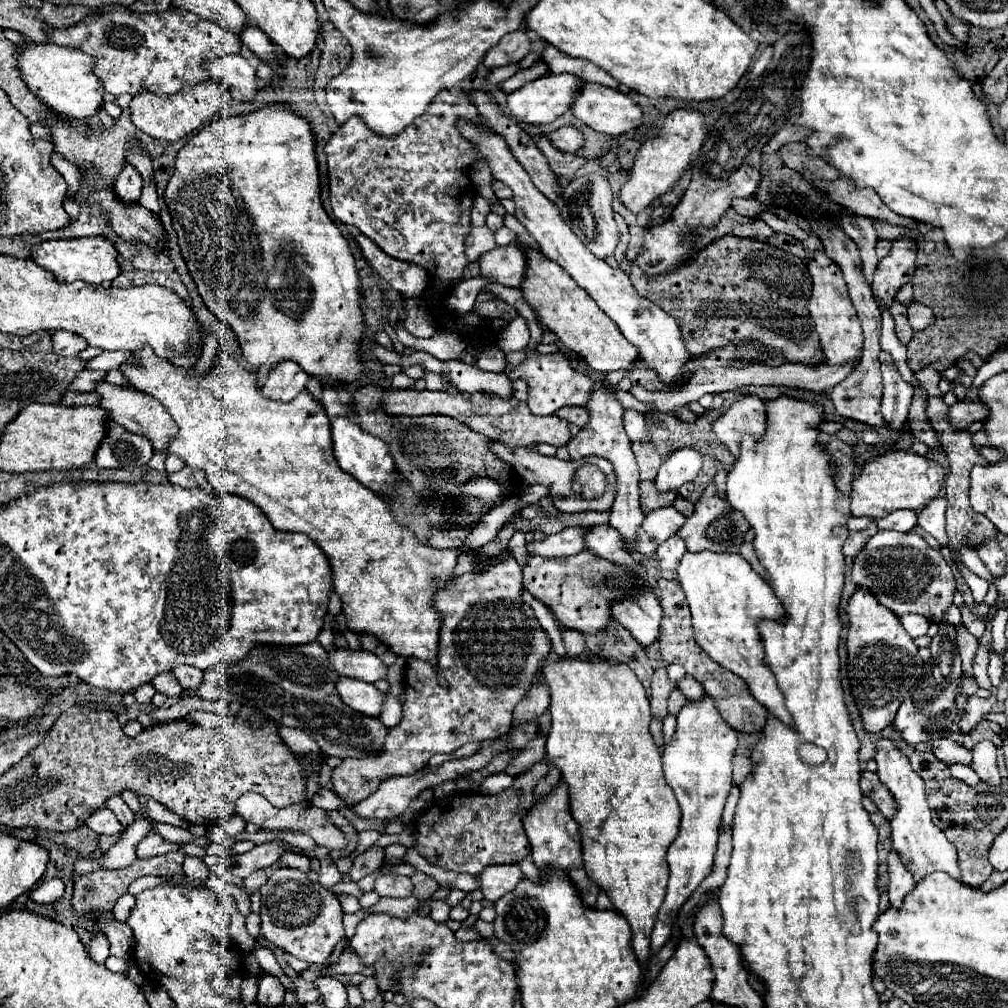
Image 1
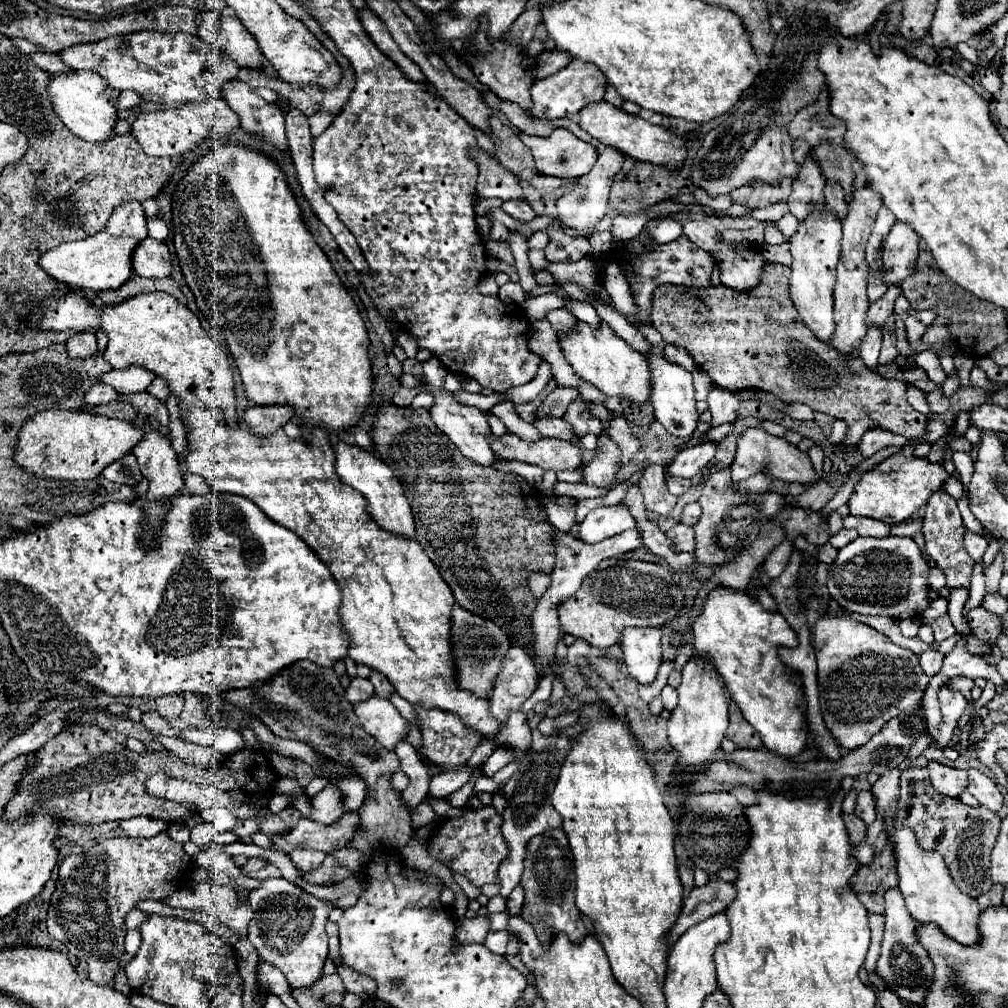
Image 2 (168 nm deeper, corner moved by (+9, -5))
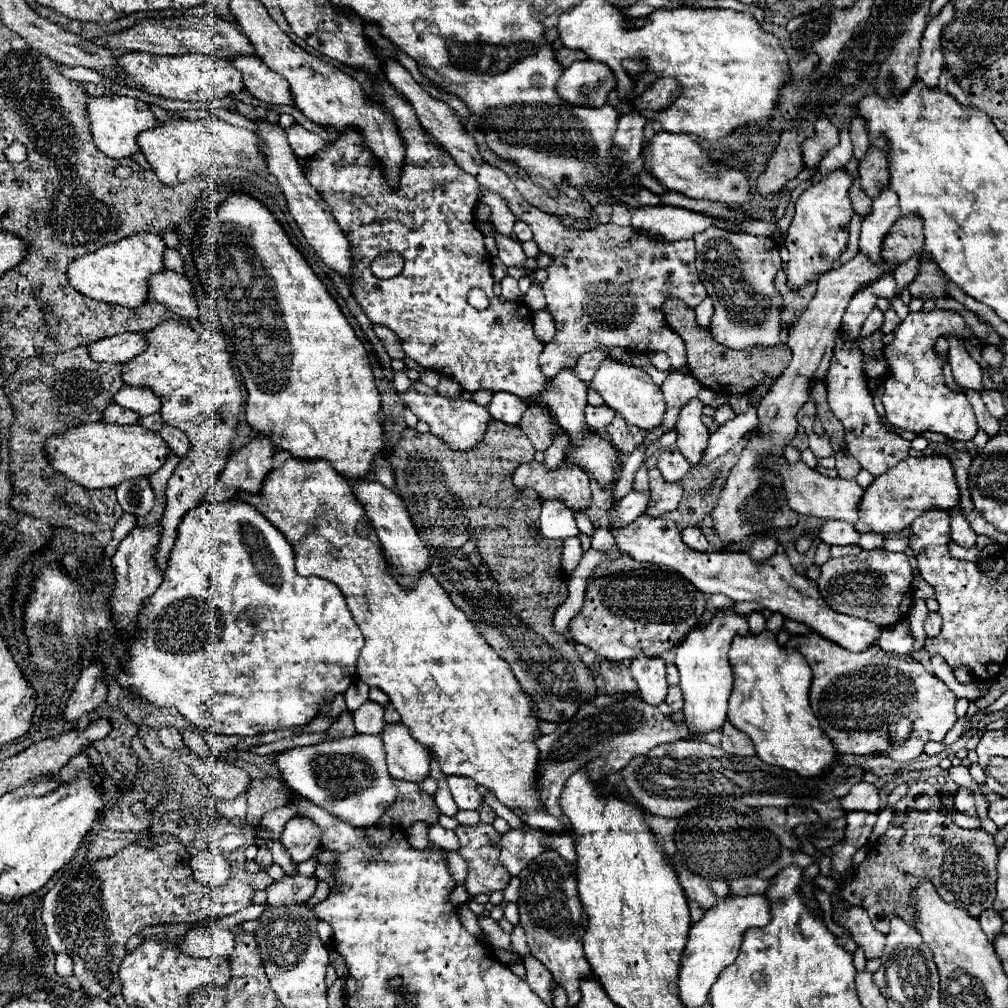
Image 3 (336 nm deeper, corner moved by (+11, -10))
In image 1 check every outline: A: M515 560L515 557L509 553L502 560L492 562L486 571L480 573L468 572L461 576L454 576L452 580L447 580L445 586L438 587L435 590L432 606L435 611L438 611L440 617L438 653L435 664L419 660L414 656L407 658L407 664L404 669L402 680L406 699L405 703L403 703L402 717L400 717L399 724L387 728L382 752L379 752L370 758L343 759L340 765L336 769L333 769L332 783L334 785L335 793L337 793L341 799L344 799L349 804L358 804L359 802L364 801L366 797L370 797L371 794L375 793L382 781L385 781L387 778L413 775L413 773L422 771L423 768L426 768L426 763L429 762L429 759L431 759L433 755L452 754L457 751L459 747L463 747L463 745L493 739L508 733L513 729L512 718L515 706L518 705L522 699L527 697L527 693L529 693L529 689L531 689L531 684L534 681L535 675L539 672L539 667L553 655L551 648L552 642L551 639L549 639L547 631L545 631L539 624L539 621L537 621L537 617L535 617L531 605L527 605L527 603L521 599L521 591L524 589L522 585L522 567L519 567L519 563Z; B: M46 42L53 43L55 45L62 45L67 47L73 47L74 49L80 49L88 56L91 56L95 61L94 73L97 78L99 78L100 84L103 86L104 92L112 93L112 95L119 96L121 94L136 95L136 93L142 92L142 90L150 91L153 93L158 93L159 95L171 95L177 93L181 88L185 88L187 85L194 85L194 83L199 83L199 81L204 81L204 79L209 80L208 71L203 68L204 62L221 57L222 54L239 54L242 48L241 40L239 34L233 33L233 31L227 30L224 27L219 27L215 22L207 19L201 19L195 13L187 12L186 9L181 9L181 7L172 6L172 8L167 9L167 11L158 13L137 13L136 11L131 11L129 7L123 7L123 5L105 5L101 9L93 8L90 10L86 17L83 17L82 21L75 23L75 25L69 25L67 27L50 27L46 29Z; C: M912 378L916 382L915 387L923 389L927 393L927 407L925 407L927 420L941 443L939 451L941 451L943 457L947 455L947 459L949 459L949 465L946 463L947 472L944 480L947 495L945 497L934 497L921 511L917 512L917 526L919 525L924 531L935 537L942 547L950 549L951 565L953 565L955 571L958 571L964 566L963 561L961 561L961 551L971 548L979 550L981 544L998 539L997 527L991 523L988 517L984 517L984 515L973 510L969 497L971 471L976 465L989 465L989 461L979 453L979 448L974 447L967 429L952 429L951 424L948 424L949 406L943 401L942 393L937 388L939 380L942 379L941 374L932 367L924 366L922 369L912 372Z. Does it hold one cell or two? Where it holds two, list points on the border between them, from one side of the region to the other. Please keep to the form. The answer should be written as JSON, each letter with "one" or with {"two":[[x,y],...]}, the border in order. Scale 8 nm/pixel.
{"A":"one","B":"one","C":{"two":[[946,495],[947,506],[944,519],[949,548]]}}

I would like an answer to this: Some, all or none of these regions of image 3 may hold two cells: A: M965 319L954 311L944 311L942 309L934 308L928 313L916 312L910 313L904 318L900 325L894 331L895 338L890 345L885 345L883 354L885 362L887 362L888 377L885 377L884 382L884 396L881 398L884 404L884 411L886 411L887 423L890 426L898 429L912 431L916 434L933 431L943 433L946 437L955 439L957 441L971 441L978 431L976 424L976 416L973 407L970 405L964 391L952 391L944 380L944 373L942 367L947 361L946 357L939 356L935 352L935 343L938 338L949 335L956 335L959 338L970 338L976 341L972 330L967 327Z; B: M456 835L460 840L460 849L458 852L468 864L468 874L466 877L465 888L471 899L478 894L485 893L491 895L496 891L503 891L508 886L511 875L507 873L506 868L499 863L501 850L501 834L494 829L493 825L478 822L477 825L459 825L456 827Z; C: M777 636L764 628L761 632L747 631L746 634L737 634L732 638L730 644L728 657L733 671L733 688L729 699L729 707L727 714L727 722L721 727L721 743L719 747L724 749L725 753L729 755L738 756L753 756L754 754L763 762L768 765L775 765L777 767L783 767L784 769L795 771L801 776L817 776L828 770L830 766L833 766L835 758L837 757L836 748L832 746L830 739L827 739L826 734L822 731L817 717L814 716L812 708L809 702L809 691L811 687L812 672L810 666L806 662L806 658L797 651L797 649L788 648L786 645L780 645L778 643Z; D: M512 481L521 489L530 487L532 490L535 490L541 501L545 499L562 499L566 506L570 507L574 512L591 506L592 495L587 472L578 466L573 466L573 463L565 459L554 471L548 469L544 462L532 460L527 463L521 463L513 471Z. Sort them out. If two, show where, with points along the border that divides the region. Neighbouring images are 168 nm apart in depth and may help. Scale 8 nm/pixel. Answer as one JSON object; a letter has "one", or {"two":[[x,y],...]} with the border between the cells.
{"A":"one","B":"one","C":{"two":[[727,722],[729,721],[749,738],[755,753]]},"D":"one"}

